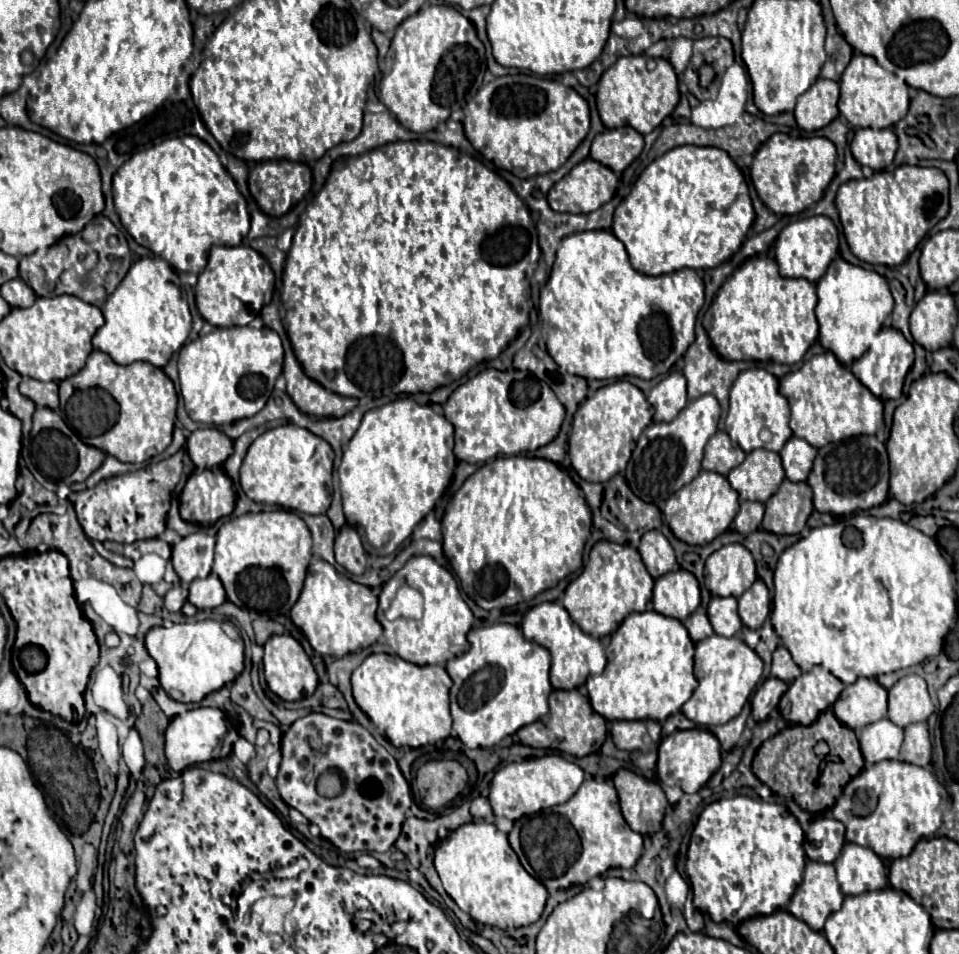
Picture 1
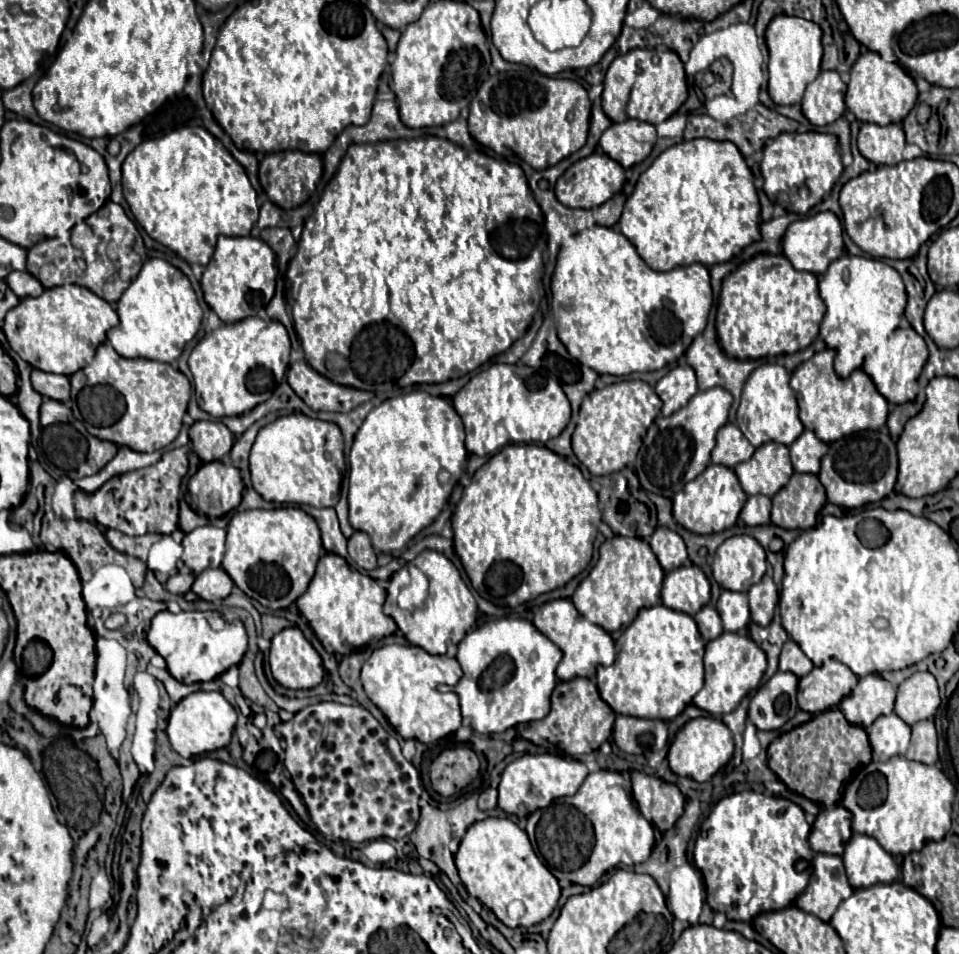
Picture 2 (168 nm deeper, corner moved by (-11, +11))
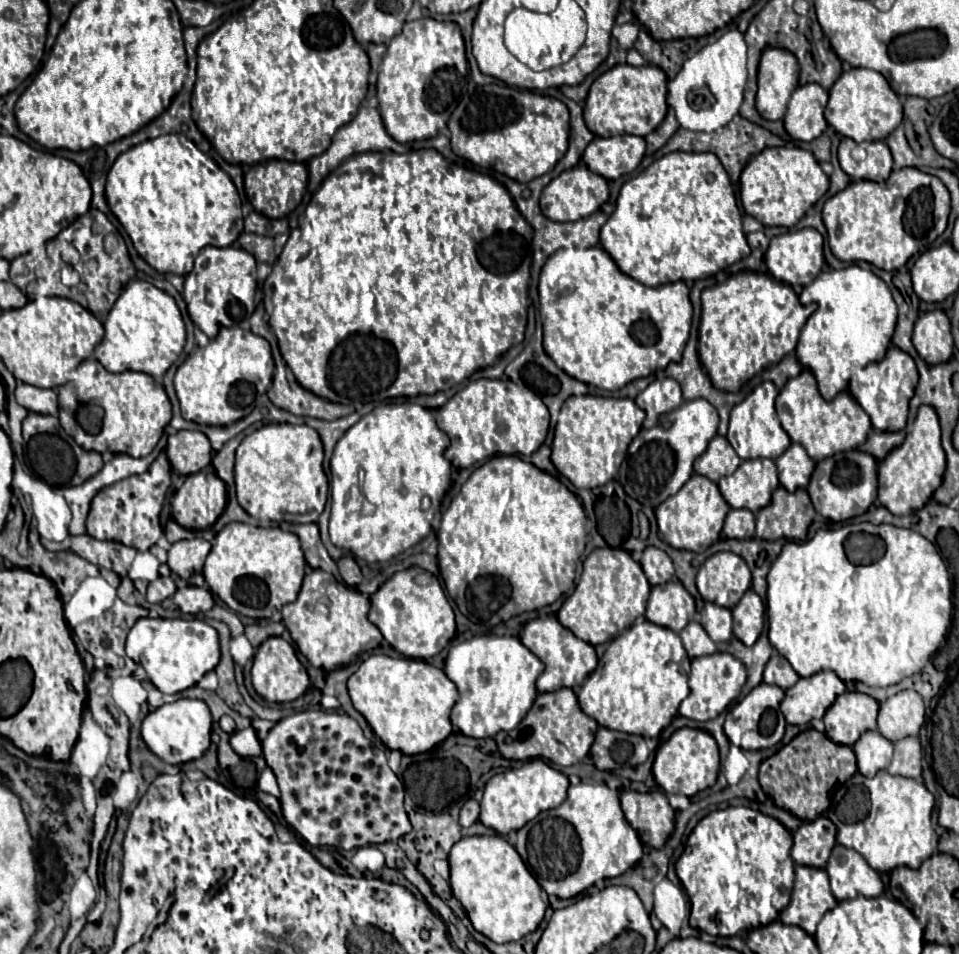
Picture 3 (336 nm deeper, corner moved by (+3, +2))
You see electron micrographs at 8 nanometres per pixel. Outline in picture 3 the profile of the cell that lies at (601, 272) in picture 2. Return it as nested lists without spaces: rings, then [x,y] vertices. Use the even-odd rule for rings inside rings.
[[[600,246],[560,248],[542,268],[538,294],[546,354],[554,358],[558,368],[584,384],[594,384],[602,390],[620,390],[628,382],[664,370],[670,362],[678,362],[678,358],[682,358],[692,324],[690,290],[684,282],[650,288],[624,274]]]

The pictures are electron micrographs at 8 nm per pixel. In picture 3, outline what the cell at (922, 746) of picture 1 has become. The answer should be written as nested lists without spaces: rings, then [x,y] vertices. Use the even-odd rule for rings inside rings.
[[[916,736],[902,738],[894,744],[894,758],[888,766],[890,774],[922,780],[922,748]]]

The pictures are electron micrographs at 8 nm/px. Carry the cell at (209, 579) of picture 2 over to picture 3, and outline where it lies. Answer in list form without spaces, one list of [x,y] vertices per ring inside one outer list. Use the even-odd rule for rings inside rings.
[[[190,584],[180,586],[172,600],[186,614],[208,612],[214,606],[214,596],[210,590],[200,588],[200,586],[190,586]]]

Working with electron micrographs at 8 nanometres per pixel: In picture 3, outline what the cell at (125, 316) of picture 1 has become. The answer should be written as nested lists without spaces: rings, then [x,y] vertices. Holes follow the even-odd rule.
[[[130,280],[104,322],[104,338],[94,348],[96,360],[108,372],[136,370],[162,380],[186,344],[186,328],[176,300],[146,280]]]

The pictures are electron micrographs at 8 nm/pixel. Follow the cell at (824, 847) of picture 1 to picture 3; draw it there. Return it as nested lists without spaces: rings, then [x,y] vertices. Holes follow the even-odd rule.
[[[820,816],[816,820],[804,822],[794,832],[794,846],[790,850],[790,856],[796,864],[824,868],[834,844],[836,826],[826,816]]]

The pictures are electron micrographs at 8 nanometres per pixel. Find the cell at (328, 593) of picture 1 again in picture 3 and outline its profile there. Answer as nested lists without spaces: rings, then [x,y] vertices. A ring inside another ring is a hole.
[[[310,570],[304,576],[298,598],[282,608],[282,620],[290,630],[292,640],[306,660],[326,672],[352,662],[360,652],[372,650],[382,642],[380,630],[368,620],[370,598],[352,586],[338,582],[324,570]]]

